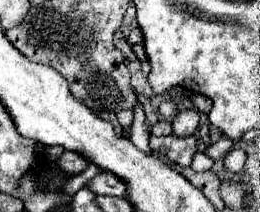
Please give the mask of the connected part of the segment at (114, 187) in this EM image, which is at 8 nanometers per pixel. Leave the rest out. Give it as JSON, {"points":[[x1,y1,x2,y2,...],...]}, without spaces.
{"points":[[100,172,92,180,86,182,86,188,90,188,96,194,110,194,110,196,124,196,126,186,118,176,112,176,110,172]]}

